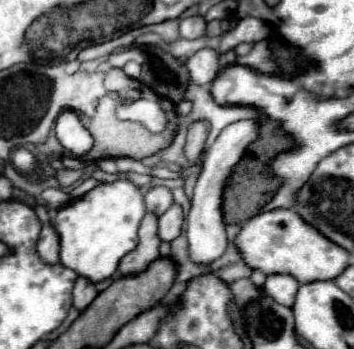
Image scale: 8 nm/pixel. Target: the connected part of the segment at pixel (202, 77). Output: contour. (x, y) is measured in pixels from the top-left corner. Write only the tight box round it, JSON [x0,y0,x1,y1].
[186,48,220,86]

